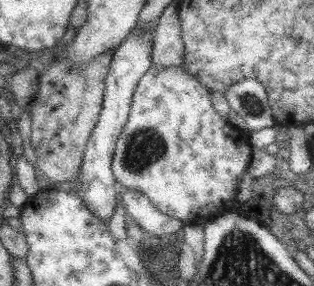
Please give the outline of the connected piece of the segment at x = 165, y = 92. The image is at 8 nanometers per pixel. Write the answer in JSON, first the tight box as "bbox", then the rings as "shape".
{"bbox":[114,65,253,227],"shape":[[[179,65],[152,66],[137,86],[128,123],[114,153],[116,181],[128,190],[144,193],[165,215],[204,227],[236,205],[236,189],[253,161],[250,133],[226,121],[216,111],[211,91]]]}

